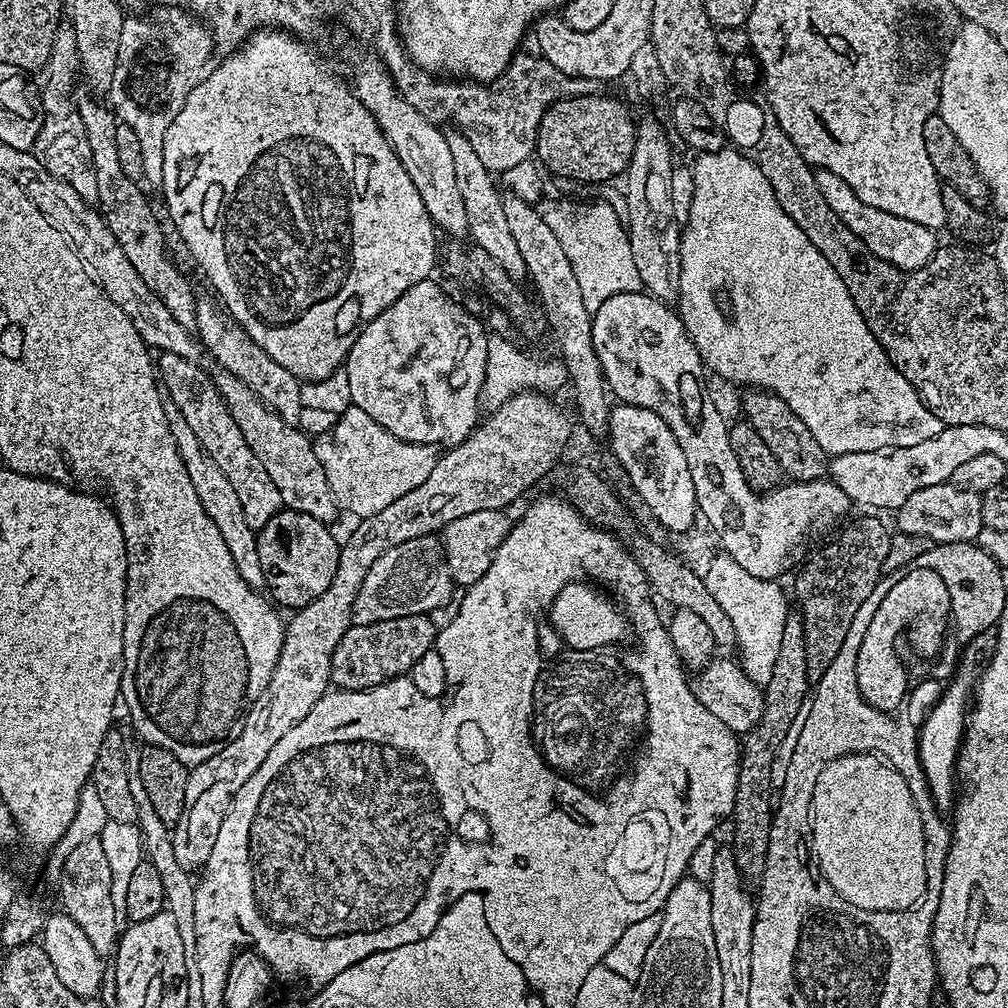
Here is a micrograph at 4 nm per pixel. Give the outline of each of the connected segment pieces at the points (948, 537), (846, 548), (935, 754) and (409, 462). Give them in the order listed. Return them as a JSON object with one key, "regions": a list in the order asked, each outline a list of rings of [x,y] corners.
{"regions":[[[[939,484],[926,486],[922,490],[914,490],[900,508],[895,509],[895,531],[912,535],[925,535],[934,544],[963,544],[977,539],[979,532],[985,531],[982,522],[981,493],[970,492],[965,488],[958,488],[955,484]]],[[[868,515],[872,516],[849,519],[846,522],[849,523],[838,534],[834,535],[805,562],[794,582],[794,594],[800,608],[798,615],[803,620],[805,660],[809,681],[818,681],[822,678],[822,674],[826,674],[830,662],[834,662],[842,642],[845,641],[850,626],[855,623],[856,614],[862,604],[873,594],[879,578],[882,578],[882,562],[890,548],[892,534],[874,517],[877,515]]],[[[973,672],[958,673],[945,690],[927,711],[925,722],[921,723],[918,737],[918,756],[925,772],[929,795],[932,794],[937,804],[948,807],[953,803],[956,794],[956,756],[963,739],[964,726],[967,721],[970,697],[976,680]]],[[[351,406],[339,414],[332,432],[332,449],[326,452],[328,481],[341,509],[349,508],[356,518],[373,516],[402,494],[410,494],[430,478],[438,452],[431,444],[411,444],[388,432],[366,410]]]]}

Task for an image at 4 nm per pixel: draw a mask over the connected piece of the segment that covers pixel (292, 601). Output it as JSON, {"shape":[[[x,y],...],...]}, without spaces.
{"shape":[[[282,510],[277,516],[270,518],[270,522],[266,522],[264,528],[259,529],[256,537],[258,558],[261,559],[267,591],[277,605],[285,604],[286,607],[292,608],[291,610],[299,610],[310,602],[314,602],[314,598],[318,598],[324,593],[326,586],[330,586],[330,582],[338,570],[341,545],[338,540],[336,544],[332,532],[328,528],[331,527],[325,521],[314,518],[310,514]]]}

